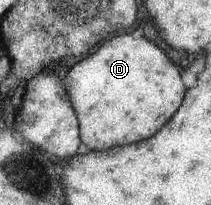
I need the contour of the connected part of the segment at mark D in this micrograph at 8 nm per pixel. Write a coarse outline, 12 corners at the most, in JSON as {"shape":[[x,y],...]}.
{"shape":[[145,36],[112,37],[61,81],[84,145],[152,137],[186,93]]}

